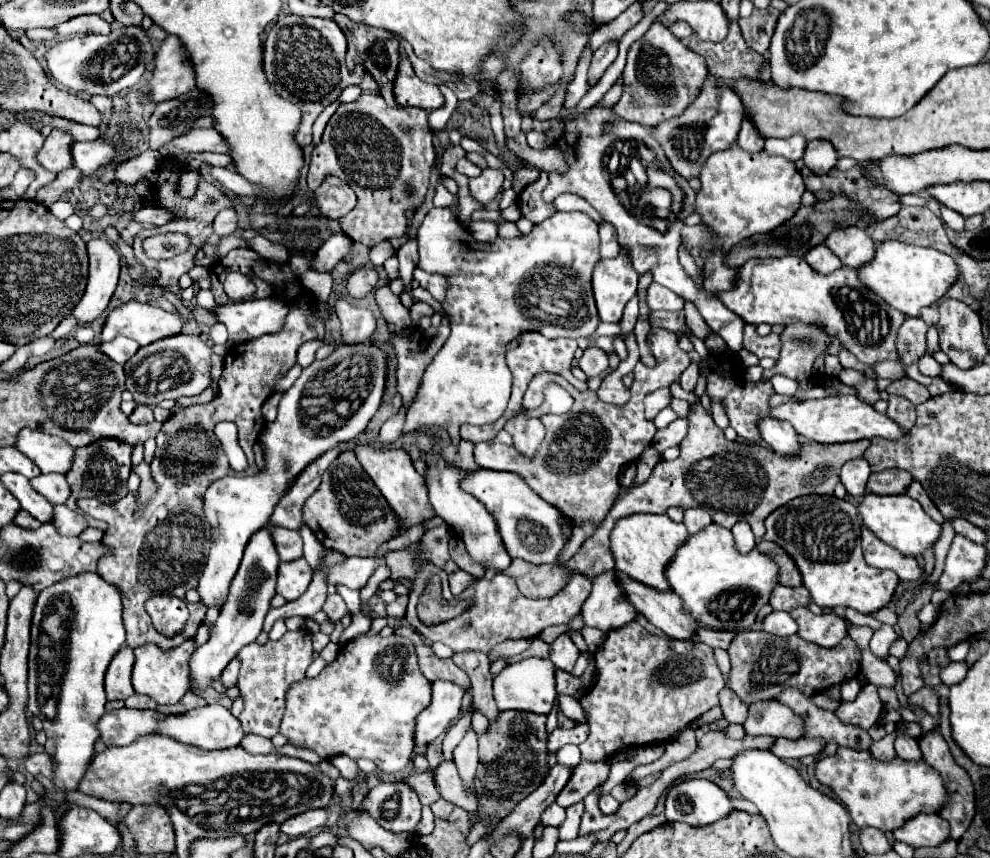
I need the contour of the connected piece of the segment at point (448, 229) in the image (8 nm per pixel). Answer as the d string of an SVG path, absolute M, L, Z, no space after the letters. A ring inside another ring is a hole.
M432 208L418 230L418 268L424 272L442 274L446 278L446 300L442 302L440 312L448 318L452 332L442 350L436 354L434 362L424 372L418 398L406 414L402 434L408 434L418 428L444 428L448 430L448 434L452 434L452 442L456 444L456 434L462 424L496 422L506 410L512 386L512 374L506 364L506 344L520 336L520 332L536 330L548 338L592 336L600 324L592 300L592 270L600 260L598 246L598 224L584 212L556 212L548 220L536 224L530 234L518 236L516 240L496 238L490 242L478 242L470 234L470 230L462 228L462 224L448 208ZM528 272L536 274L532 276L532 280L528 280L528 284L524 284L524 296L520 296L520 304L524 304L524 312L528 312L528 316L532 316L534 320L526 318L516 302L522 278L528 278Z

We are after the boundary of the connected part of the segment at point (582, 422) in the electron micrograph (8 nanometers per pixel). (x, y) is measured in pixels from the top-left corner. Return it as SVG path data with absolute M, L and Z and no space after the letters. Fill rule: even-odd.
M652 328L648 332L648 348L652 356L656 358L656 366L644 366L642 362L634 368L634 382L630 386L630 400L620 408L614 404L602 402L596 392L586 390L578 392L570 382L556 374L542 372L532 382L523 398L523 406L527 409L538 408L544 398L544 388L550 382L556 382L564 386L564 390L574 398L574 406L570 412L554 416L546 414L542 416L542 424L546 428L546 438L542 440L540 448L536 450L536 456L528 460L520 452L516 452L512 444L512 436L506 430L500 430L494 442L480 442L474 448L476 464L484 470L500 470L500 472L516 472L520 474L546 502L554 504L574 526L582 524L602 524L606 514L610 512L618 492L618 470L624 464L634 462L646 446L652 444L652 438L656 434L656 424L652 420L646 420L644 416L644 396L658 390L668 388L668 382L674 382L684 368L690 364L688 354L684 354L676 344L676 334L664 330L664 328Z

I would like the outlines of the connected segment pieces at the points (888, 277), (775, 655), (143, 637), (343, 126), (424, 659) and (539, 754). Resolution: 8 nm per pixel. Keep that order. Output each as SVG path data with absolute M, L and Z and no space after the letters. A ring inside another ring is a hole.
M890 240L878 246L874 260L862 266L858 270L858 276L866 288L876 292L880 298L888 300L888 304L900 310L902 314L920 316L920 308L936 304L948 292L948 288L952 288L952 284L960 276L960 270L958 264L940 250Z
M764 630L738 632L728 646L732 670L728 676L728 686L740 696L744 704L754 704L758 700L774 700L784 688L798 688L808 698L820 694L836 684L844 684L860 674L860 648L846 634L834 648L822 648L808 640L794 636L774 636Z
M302 298L300 304L290 308L280 332L232 346L224 356L224 372L218 380L220 390L214 400L208 404L184 408L178 414L174 412L164 422L162 432L156 436L156 454L150 464L158 490L146 506L138 504L138 492L128 494L116 504L102 504L96 498L78 502L78 508L84 514L108 522L104 544L110 546L112 552L100 560L98 568L100 576L108 584L120 588L126 642L130 648L154 642L160 648L170 650L184 642L182 634L166 638L156 632L148 612L144 610L144 602L150 596L160 594L156 588L174 588L174 582L198 584L200 572L204 570L204 560L210 552L210 524L202 514L204 492L214 480L236 474L218 446L214 426L222 420L234 422L238 426L240 446L248 456L248 470L242 474L256 474L258 466L254 464L252 444L266 426L266 422L262 422L262 404L274 392L276 382L296 364L298 348L304 342L324 338L322 320L316 320L316 326L308 326L310 312L310 300Z
M362 94L354 102L340 104L326 124L322 142L312 150L308 188L316 190L330 174L344 180L356 192L358 208L338 220L341 231L352 242L372 248L382 240L406 234L408 210L422 204L434 158L432 130L428 126L426 110L388 108L380 94ZM406 184L414 188L414 196L404 192Z
M402 626L402 628L396 630L396 634L398 634L398 636L412 638L412 642L416 644L416 654L418 654L420 670L422 670L422 674L424 674L430 682L436 682L436 680L452 680L452 682L460 684L462 688L468 688L468 686L470 686L468 674L466 674L464 670L460 670L460 668L452 662L452 658L448 658L448 660L438 658L438 656L432 652L430 644L424 644L424 640L422 640L412 628Z
M520 710L500 712L478 738L480 764L474 778L474 794L478 798L478 820L490 820L488 832L482 838L488 838L496 830L498 822L504 820L512 808L524 800L524 796L534 792L544 782L550 768L546 742L546 716Z

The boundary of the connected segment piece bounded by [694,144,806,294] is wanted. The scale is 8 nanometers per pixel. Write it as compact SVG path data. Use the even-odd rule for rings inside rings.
M734 144L730 150L712 154L704 162L704 168L700 170L698 180L700 180L700 190L696 192L694 212L700 214L702 224L708 226L708 230L720 240L720 242L706 240L700 248L700 256L704 258L704 288L718 294L724 290L732 290L738 280L738 268L728 266L724 262L724 256L736 244L740 244L740 240L746 240L754 234L768 234L772 232L772 228L780 226L784 220L790 220L796 214L796 210L802 206L802 194L806 192L806 186L792 160L784 160L784 156L772 156L764 150L750 154L750 152L744 152L738 144Z

